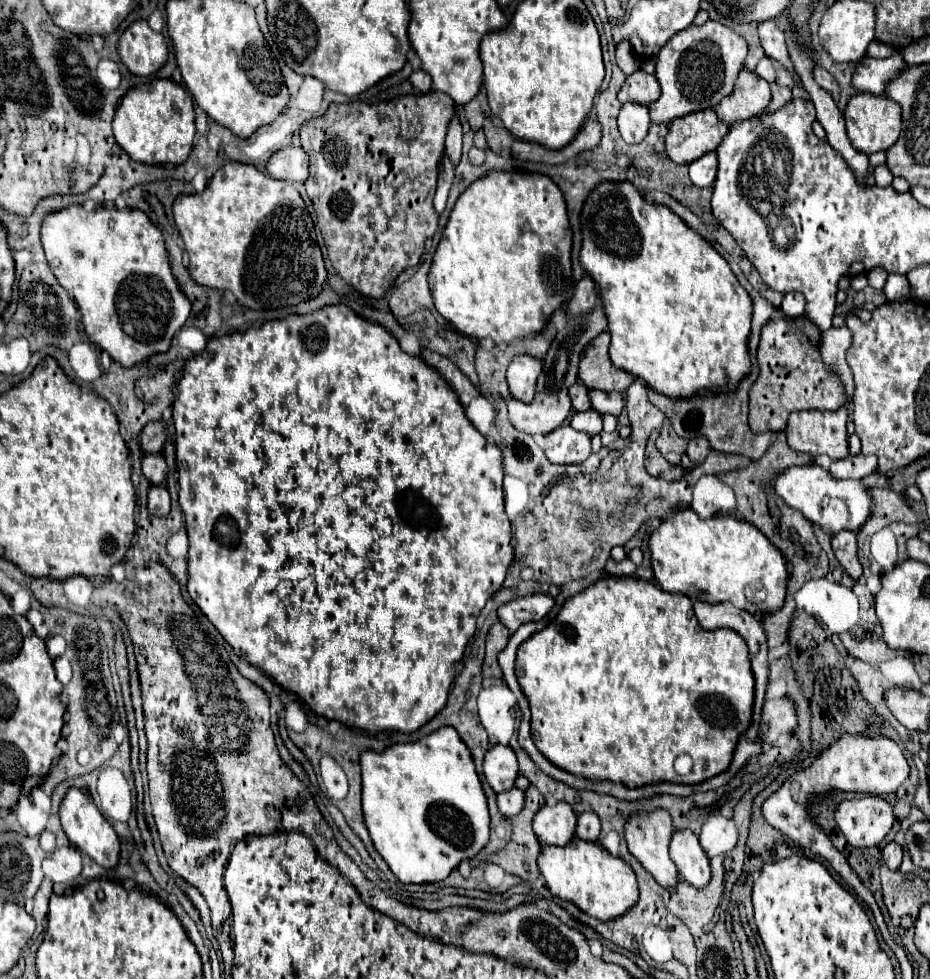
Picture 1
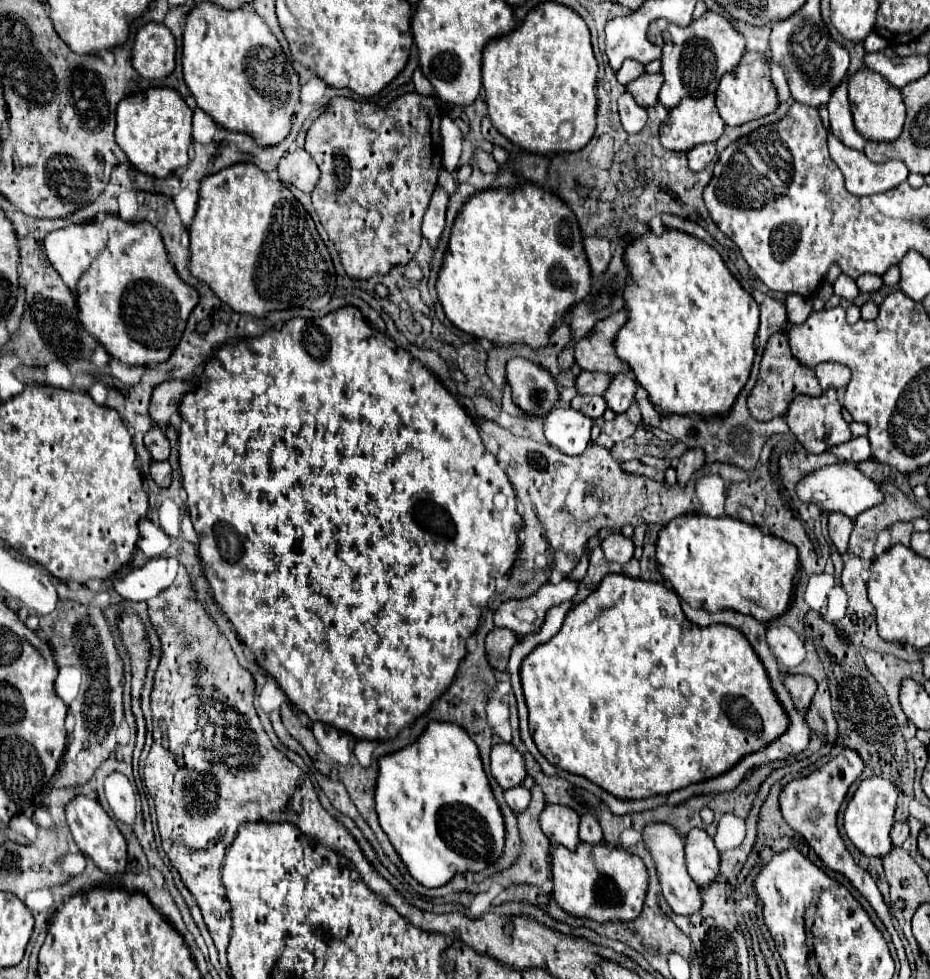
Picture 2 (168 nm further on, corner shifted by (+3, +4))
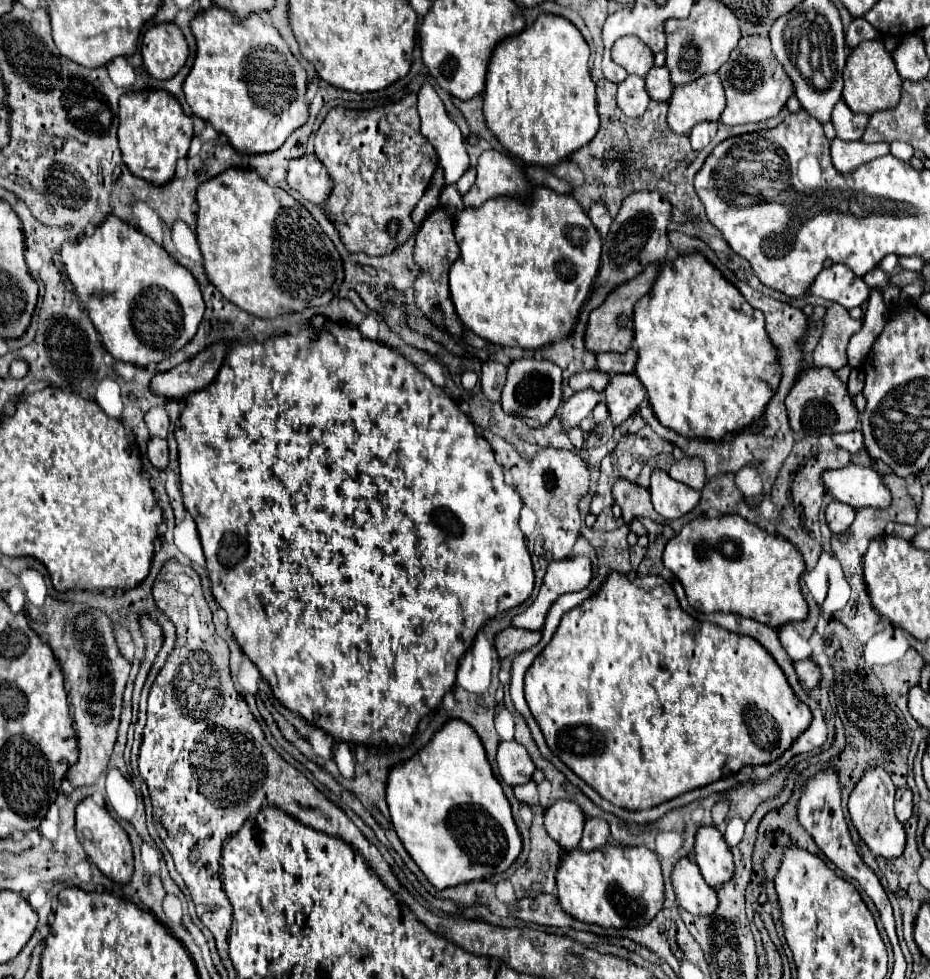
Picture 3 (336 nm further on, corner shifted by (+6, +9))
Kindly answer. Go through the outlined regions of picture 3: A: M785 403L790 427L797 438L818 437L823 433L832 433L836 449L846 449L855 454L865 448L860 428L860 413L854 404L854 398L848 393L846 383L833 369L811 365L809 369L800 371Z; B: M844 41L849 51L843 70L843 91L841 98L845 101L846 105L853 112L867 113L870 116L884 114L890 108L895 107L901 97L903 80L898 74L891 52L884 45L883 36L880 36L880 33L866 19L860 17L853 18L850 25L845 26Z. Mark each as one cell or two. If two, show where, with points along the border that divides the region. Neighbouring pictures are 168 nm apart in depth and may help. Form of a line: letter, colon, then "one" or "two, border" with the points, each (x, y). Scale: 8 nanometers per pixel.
A: two, border (859, 427), (845, 432), (832, 434)
B: two, border (879, 36), (865, 39), (848, 49)

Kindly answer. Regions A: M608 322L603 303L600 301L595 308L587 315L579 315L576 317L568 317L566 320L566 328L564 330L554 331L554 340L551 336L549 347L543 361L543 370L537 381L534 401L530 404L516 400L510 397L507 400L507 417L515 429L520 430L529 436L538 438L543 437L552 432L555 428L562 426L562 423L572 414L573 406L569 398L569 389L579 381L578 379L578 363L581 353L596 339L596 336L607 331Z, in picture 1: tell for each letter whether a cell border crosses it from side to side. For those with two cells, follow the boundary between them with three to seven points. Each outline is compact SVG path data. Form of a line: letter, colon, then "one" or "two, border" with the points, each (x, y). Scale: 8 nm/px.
A: one

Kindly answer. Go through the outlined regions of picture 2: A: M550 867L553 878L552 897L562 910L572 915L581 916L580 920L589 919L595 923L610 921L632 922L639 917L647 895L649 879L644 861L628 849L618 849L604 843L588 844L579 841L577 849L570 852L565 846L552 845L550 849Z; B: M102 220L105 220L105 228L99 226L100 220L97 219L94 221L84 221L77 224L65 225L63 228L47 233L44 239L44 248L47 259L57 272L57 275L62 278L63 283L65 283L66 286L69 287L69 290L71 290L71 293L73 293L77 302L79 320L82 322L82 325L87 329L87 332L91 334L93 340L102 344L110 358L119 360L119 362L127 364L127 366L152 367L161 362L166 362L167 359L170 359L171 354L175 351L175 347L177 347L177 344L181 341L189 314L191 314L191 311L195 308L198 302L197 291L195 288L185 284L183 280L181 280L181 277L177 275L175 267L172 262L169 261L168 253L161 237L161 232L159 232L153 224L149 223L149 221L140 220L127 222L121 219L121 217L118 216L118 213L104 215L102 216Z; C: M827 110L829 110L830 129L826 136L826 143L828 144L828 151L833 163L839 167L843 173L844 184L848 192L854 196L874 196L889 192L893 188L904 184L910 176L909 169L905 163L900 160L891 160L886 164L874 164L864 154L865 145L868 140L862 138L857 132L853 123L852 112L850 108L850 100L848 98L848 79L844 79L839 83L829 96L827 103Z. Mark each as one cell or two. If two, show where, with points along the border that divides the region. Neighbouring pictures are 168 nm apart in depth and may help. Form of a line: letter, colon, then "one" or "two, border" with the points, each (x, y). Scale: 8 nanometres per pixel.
A: one
B: one
C: two, border (830, 128), (832, 133), (847, 145), (863, 151)

